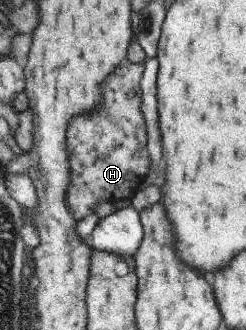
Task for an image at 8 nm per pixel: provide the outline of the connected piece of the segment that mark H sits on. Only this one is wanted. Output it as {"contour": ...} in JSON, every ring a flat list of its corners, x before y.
{"contour":[[123,61,100,82,100,106,88,115,76,116,68,126,68,166,70,184,66,188,66,202,76,220,92,214,96,200,130,199,134,186,148,172,146,152,146,123,141,111,139,80,143,64]]}

